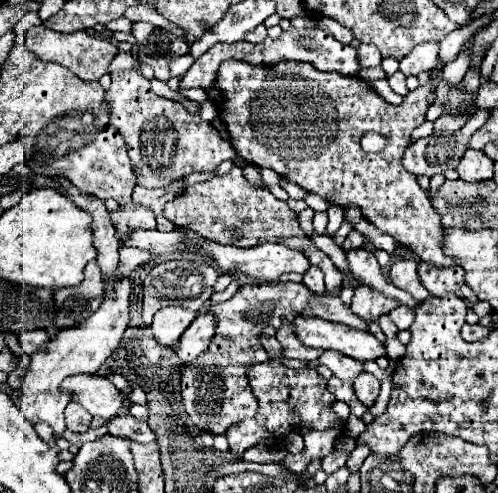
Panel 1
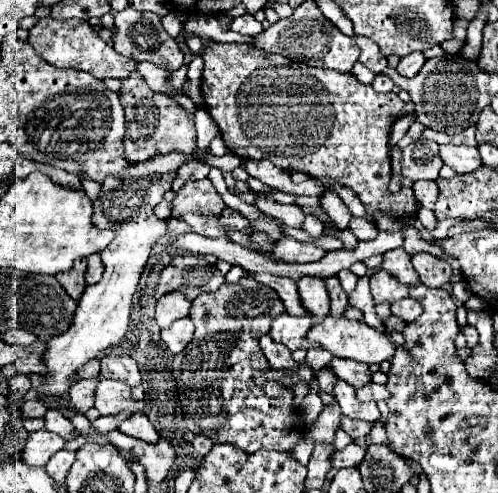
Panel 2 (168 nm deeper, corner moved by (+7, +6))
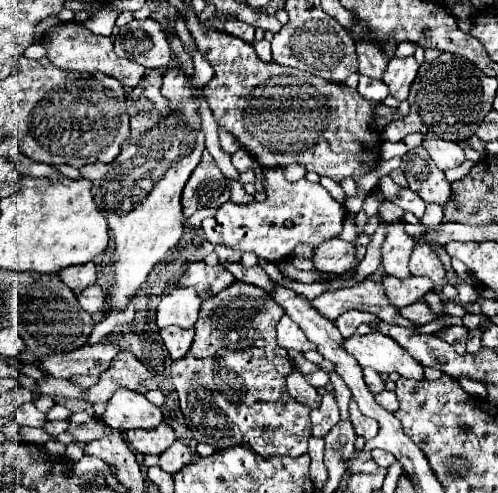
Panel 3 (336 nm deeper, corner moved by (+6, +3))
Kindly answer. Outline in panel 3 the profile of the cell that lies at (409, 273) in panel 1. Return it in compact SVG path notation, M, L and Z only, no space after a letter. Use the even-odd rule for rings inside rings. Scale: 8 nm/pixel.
M402 220L390 222L386 226L386 238L382 242L382 266L386 274L396 278L408 278L408 258L414 248L416 240L408 236L408 232L402 228Z

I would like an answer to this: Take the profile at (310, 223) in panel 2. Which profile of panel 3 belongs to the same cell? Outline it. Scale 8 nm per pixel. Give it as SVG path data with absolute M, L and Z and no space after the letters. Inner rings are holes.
M264 168L262 173L265 177L266 200L252 204L222 204L214 216L202 220L202 230L208 242L214 246L224 244L240 252L252 250L258 254L258 258L278 262L286 260L296 244L310 244L314 250L318 244L332 240L342 232L346 210L320 184L312 184L304 178L298 182L288 182L282 168ZM286 220L292 220L294 226L286 228Z

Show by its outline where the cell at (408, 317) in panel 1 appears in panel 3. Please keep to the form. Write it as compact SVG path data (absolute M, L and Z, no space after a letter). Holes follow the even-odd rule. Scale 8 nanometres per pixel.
M418 300L418 302L414 302L414 304L406 306L406 308L402 308L400 312L402 312L402 316L404 316L404 318L408 318L408 320L416 322L418 326L422 326L422 324L428 324L428 322L436 320L434 312L430 310L430 306L428 306L424 300Z

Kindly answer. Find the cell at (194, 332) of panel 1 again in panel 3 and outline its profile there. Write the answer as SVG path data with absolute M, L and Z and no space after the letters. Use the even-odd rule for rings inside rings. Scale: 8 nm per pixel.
M162 328L160 330L160 336L170 352L170 358L172 360L180 360L182 356L186 356L186 352L190 350L190 344L192 344L192 338L194 338L194 330L184 330L184 328Z

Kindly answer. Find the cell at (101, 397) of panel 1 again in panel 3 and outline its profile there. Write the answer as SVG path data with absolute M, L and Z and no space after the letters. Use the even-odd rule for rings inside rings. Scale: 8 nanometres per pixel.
M120 388L110 398L108 408L102 414L102 420L110 428L120 430L120 432L128 432L128 430L136 430L136 428L150 430L150 428L158 428L158 424L162 424L164 412L162 412L162 408L148 402L144 394Z

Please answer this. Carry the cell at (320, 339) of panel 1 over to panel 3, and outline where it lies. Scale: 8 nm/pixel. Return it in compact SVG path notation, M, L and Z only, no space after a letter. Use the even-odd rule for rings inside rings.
M370 332L366 336L352 336L342 344L362 368L374 368L380 374L398 372L404 378L424 380L424 368L414 360L400 344L394 344L388 336L380 332Z

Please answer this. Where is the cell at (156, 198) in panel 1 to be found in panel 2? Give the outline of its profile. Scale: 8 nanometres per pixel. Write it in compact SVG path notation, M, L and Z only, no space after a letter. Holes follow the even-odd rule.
M185 161L179 169L177 169L177 177L173 179L171 183L171 191L177 193L185 181L189 179L205 179L209 173L209 165L207 163L201 163L201 161Z

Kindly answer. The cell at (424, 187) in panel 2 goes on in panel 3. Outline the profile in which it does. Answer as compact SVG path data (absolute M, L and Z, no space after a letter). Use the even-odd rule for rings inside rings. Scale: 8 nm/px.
M428 204L424 216L420 218L420 222L426 224L426 226L438 226L438 224L442 224L442 222L444 222L444 212L442 212L442 208L440 208L438 204Z

